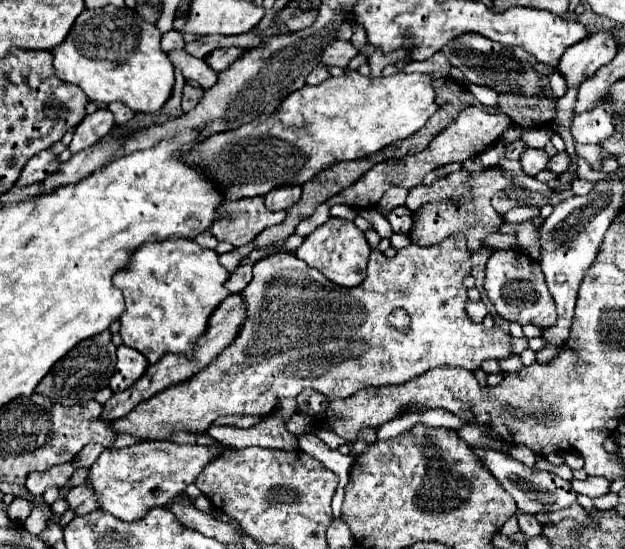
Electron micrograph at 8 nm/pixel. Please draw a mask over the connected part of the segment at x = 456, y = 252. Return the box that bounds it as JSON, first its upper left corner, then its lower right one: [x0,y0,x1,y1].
[115,235,513,439]

